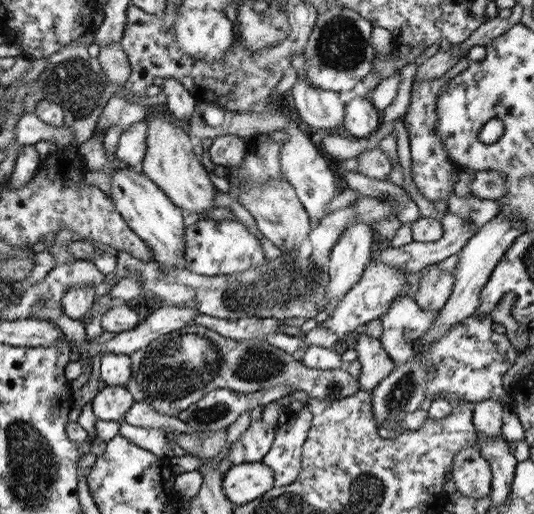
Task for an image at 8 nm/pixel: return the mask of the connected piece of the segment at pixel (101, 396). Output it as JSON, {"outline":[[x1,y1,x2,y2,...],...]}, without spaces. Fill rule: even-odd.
{"outline":[[107,385,91,399,91,408,95,419,102,421,116,421,122,417,134,399,125,387]]}

